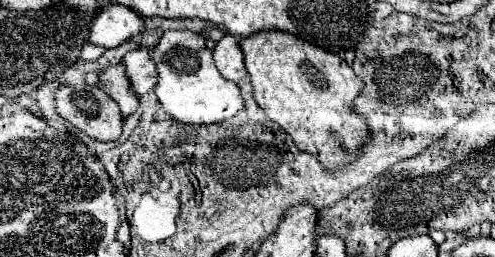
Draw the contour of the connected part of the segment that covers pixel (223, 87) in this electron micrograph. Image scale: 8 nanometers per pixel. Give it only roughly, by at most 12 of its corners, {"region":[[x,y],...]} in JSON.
{"region":[[166,31],[150,55],[176,121],[218,123],[244,107],[198,33]]}

